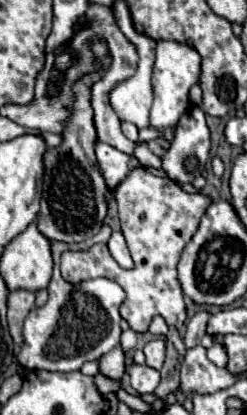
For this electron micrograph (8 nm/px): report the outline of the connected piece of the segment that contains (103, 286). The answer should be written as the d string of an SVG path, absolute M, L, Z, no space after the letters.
M104 225L100 229L98 235L86 239L84 243L58 243L58 241L52 241L52 257L54 257L54 275L52 275L52 281L48 285L48 303L44 307L38 307L38 309L32 309L28 313L28 317L24 319L24 343L22 343L22 349L18 353L18 365L24 367L24 369L46 369L46 371L76 371L80 369L86 361L94 361L94 359L100 359L102 355L106 355L108 351L112 351L118 343L120 343L120 313L118 313L118 307L122 305L126 293L124 289L110 281L110 279L94 279L94 281L82 281L78 285L72 285L68 281L62 279L60 275L60 255L64 251L86 251L90 249L92 245L96 243L108 243L110 239L110 233L112 229L108 225Z

